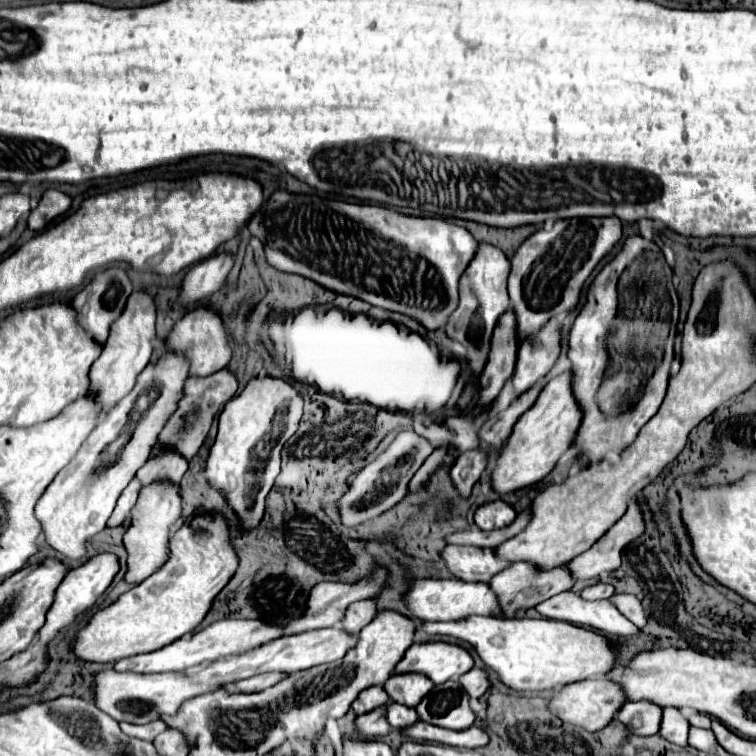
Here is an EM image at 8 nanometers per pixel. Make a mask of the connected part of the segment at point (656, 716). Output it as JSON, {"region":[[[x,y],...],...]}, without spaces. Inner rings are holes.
{"region":[[[646,700],[626,702],[618,712],[618,720],[624,722],[632,734],[652,736],[658,734],[662,722],[662,706]]]}

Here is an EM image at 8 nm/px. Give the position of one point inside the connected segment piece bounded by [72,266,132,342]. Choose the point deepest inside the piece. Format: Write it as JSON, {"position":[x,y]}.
{"position":[102,301]}

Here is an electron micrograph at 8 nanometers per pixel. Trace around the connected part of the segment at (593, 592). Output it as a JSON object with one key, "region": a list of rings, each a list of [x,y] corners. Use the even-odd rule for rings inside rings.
{"region":[[[594,584],[594,586],[586,586],[580,596],[586,600],[602,600],[602,598],[610,598],[614,594],[614,586],[612,584]]]}

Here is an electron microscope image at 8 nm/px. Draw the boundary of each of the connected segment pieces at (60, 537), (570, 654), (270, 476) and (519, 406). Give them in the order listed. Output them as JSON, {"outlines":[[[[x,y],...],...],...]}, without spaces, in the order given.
{"outlines":[[[[168,350],[156,362],[150,362],[136,378],[134,388],[116,406],[112,406],[90,436],[82,442],[78,454],[58,472],[36,504],[36,516],[42,522],[44,540],[68,558],[86,554],[86,540],[106,528],[118,496],[130,484],[140,466],[148,460],[160,430],[184,396],[190,362],[184,354]]],[[[470,616],[456,622],[426,622],[424,630],[470,642],[484,664],[494,670],[506,686],[518,692],[540,692],[586,678],[606,676],[616,666],[616,642],[588,628],[560,620]]],[[[256,376],[220,412],[218,436],[208,456],[206,476],[212,488],[228,498],[244,528],[256,526],[264,516],[264,500],[280,474],[282,448],[300,424],[302,404],[304,400],[294,384],[274,376]]],[[[534,386],[534,388],[530,388],[526,394],[520,394],[518,398],[514,398],[506,410],[498,412],[496,416],[492,416],[492,418],[480,428],[480,432],[478,432],[480,438],[482,438],[484,442],[496,446],[496,448],[502,446],[504,438],[510,436],[516,420],[536,402],[540,390],[542,390],[542,386]]]]}

